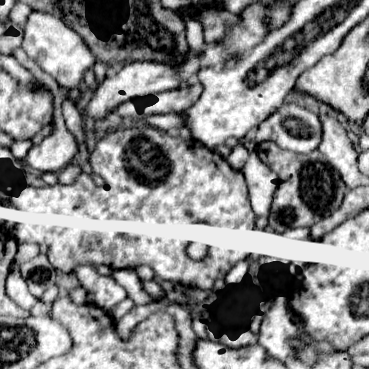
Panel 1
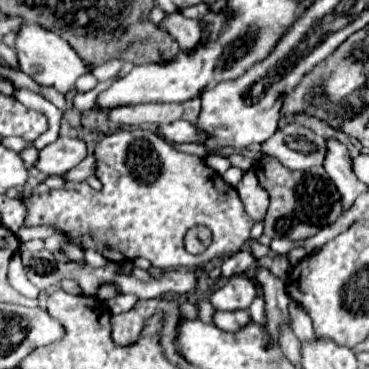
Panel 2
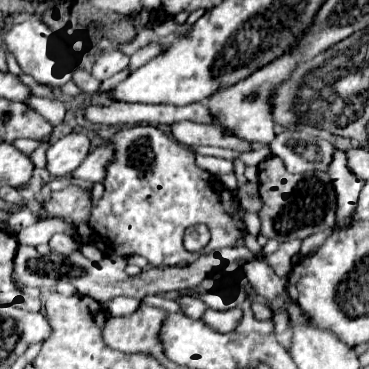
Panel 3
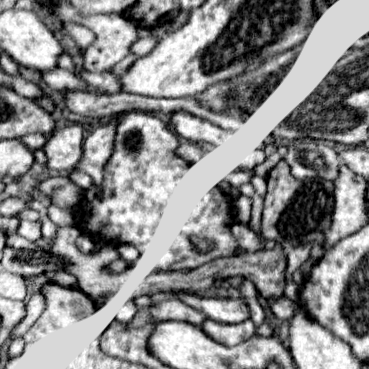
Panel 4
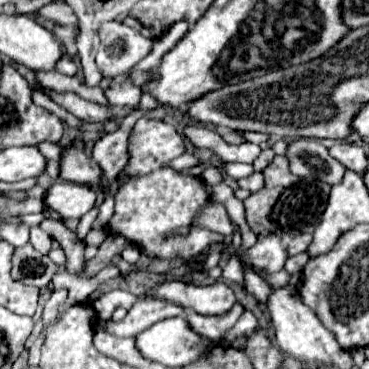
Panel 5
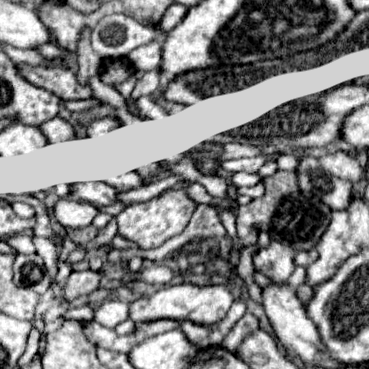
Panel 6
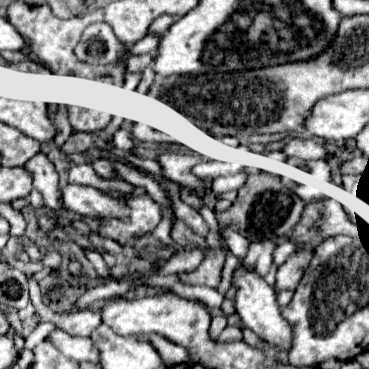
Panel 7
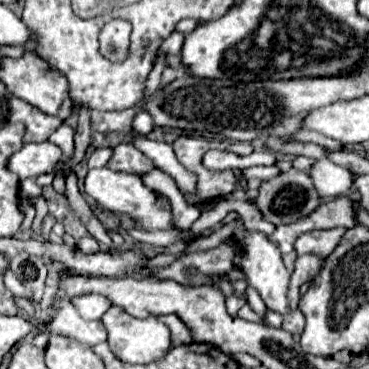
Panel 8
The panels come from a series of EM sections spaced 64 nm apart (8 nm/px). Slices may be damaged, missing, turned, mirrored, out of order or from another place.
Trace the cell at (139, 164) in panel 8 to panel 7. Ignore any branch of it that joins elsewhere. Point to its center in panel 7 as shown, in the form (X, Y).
(104, 170)

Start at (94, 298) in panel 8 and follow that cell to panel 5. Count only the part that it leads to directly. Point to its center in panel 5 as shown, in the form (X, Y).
(105, 306)

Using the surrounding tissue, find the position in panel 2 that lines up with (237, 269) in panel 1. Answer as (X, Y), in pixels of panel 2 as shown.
(238, 258)

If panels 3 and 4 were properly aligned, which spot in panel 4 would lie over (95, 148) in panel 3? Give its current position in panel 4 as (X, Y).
(88, 140)

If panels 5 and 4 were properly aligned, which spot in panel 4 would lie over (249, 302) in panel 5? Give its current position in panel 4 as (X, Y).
(261, 315)

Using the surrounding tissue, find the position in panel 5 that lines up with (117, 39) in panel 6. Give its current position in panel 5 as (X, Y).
(121, 54)

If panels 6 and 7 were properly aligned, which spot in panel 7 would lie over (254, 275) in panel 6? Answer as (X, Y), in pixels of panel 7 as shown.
(233, 287)

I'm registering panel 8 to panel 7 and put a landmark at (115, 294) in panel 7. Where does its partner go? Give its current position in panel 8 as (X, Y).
(133, 276)

